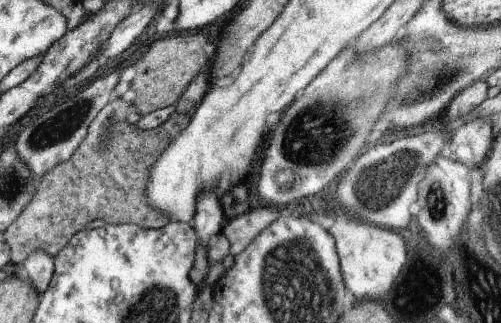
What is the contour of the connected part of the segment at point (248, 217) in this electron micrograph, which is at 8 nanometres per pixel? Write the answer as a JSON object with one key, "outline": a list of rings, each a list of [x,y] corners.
{"outline":[[[277,206],[257,207],[253,211],[245,211],[243,215],[235,217],[222,227],[220,233],[229,242],[229,254],[236,256],[241,253],[263,229],[267,229],[275,219],[279,219],[279,211]]]}

